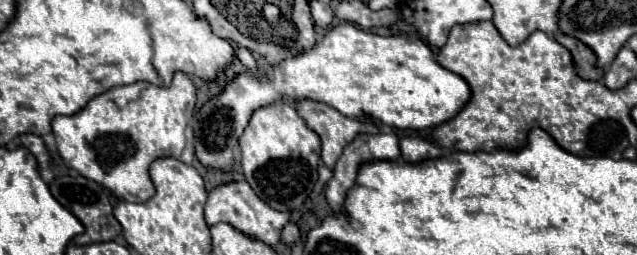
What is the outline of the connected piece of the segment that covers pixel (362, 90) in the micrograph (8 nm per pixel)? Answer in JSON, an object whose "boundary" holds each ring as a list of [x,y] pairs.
{"boundary":[[[343,22],[323,34],[321,40],[311,50],[305,50],[303,54],[297,54],[295,58],[281,60],[275,66],[269,66],[265,74],[255,74],[255,72],[245,72],[245,74],[235,74],[225,88],[221,90],[219,96],[213,96],[207,104],[201,106],[197,112],[197,122],[199,128],[193,128],[193,146],[195,146],[195,156],[205,168],[221,170],[221,172],[231,172],[235,162],[237,162],[237,142],[239,136],[243,134],[249,116],[253,110],[273,104],[277,100],[289,98],[289,100],[315,100],[323,102],[335,110],[339,110],[343,116],[349,118],[361,118],[361,112],[373,120],[381,120],[387,126],[395,128],[415,128],[415,130],[431,130],[447,120],[451,120],[469,100],[471,90],[463,78],[457,74],[445,70],[439,66],[433,58],[433,52],[429,46],[417,38],[417,36],[379,36],[371,32],[363,32],[361,28]]]}

